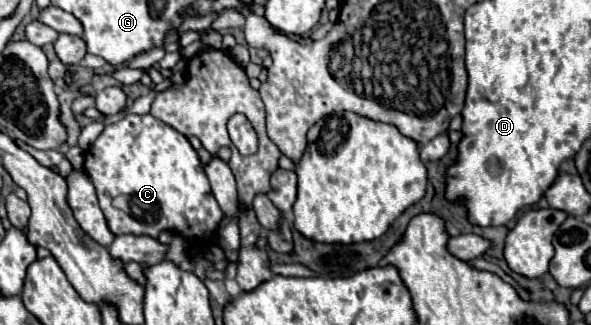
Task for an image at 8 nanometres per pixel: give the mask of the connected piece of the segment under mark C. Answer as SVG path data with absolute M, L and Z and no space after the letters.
M127 113L123 119L105 125L97 141L85 151L83 169L97 189L99 205L105 213L107 225L113 235L129 233L159 239L163 231L171 231L183 237L191 245L191 249L215 243L215 233L219 223L225 219L225 213L221 211L211 193L199 155L185 135L181 135L167 123L155 119L153 115Z

